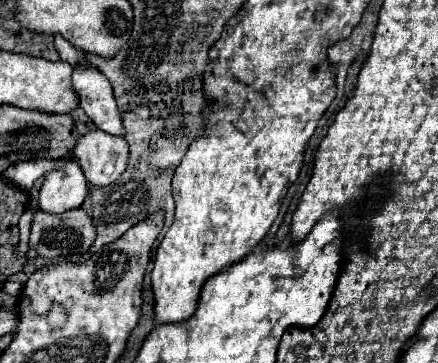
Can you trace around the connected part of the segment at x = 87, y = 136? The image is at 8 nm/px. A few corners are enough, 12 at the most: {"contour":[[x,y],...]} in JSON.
{"contour":[[86,126],[76,142],[90,186],[108,186],[126,170],[128,146]]}

